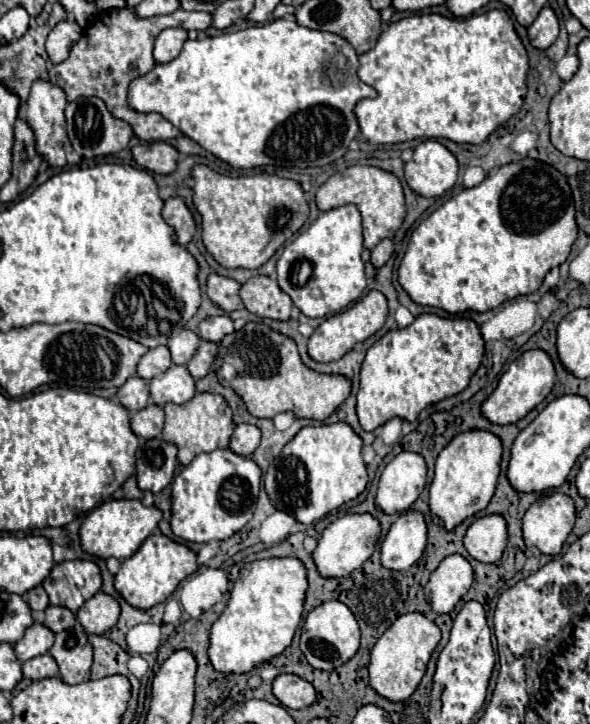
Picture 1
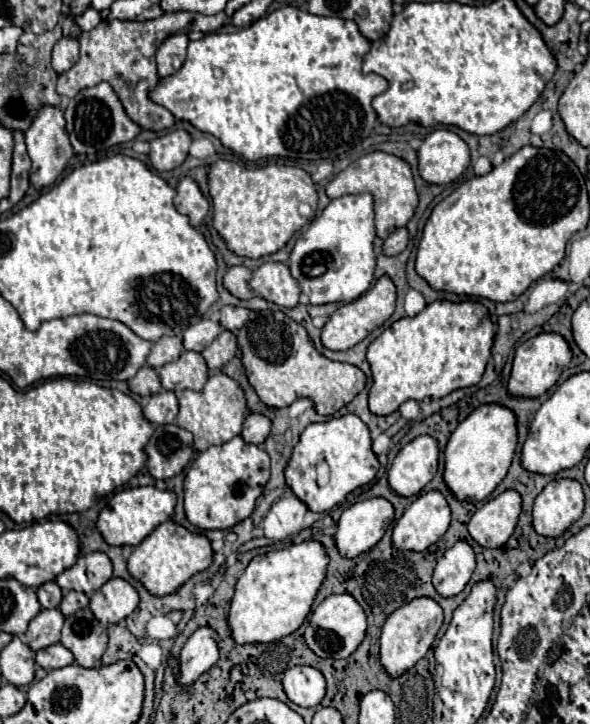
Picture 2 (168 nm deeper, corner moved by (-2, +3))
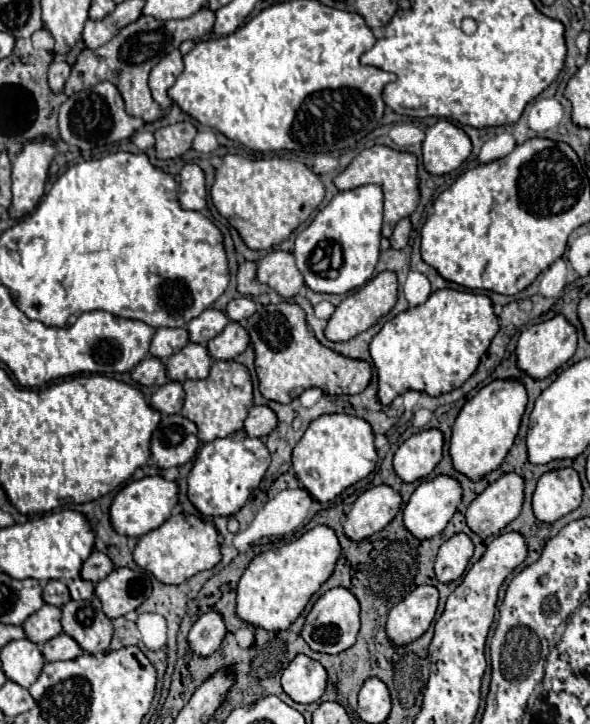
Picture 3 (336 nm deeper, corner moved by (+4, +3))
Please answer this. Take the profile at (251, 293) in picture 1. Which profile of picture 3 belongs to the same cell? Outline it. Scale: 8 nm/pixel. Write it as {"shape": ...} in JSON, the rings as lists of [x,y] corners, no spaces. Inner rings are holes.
{"shape":[[[270,251],[258,261],[258,281],[270,285],[284,299],[292,299],[304,285],[304,275],[290,251]]]}

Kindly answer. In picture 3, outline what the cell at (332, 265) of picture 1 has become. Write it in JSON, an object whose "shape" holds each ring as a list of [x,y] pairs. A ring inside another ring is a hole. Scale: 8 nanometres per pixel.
{"shape":[[[362,185],[350,191],[340,191],[318,215],[314,221],[296,237],[296,265],[304,273],[306,285],[318,293],[348,293],[362,287],[372,279],[374,267],[380,255],[382,239],[382,211],[384,211],[384,193],[380,185]]]}

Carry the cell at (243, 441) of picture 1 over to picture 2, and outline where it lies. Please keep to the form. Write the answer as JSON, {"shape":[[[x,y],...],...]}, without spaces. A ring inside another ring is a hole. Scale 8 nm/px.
{"shape":[[[250,413],[250,415],[244,419],[240,437],[242,437],[246,443],[262,445],[264,439],[268,437],[268,433],[270,433],[270,421],[268,421],[268,417],[264,417],[264,415],[260,415],[260,413]]]}

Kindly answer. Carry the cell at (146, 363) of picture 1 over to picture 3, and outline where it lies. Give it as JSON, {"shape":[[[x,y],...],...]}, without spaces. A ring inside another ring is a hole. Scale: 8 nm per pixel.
{"shape":[[[160,327],[156,329],[156,335],[150,345],[150,355],[158,359],[168,359],[170,355],[178,353],[188,343],[188,331],[186,329],[172,329],[172,327]]]}

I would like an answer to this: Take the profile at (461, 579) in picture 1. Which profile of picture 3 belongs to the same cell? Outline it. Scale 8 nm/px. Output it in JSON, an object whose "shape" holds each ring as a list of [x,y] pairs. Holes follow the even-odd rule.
{"shape":[[[456,533],[448,541],[442,543],[438,555],[436,555],[436,577],[442,583],[450,583],[462,577],[466,571],[466,565],[474,553],[474,543],[466,533]]]}

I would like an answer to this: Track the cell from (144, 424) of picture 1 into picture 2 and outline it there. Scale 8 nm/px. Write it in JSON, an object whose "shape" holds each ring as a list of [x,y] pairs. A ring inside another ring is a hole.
{"shape":[[[160,391],[152,395],[152,399],[142,407],[144,419],[150,421],[152,425],[168,425],[174,423],[176,413],[178,413],[178,401],[174,393]]]}

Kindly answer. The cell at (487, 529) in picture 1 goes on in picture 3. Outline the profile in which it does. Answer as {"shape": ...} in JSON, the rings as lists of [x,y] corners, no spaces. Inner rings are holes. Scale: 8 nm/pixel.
{"shape":[[[504,473],[492,481],[468,507],[466,521],[482,539],[498,535],[514,521],[524,503],[524,479],[518,473]]]}

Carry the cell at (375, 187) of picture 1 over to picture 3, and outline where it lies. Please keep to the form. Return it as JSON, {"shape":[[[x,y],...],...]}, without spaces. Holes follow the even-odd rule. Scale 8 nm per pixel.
{"shape":[[[374,145],[370,149],[364,149],[358,157],[352,159],[352,163],[334,179],[334,185],[340,191],[352,189],[352,187],[360,187],[360,185],[368,185],[368,183],[376,183],[384,189],[384,225],[382,225],[382,235],[390,237],[396,223],[408,215],[414,213],[414,209],[420,203],[420,179],[418,179],[418,157],[412,153],[404,153],[404,151],[396,151],[384,145]]]}

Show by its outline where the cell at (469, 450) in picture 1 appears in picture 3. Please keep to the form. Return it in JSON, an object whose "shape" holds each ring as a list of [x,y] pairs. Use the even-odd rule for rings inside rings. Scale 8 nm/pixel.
{"shape":[[[494,379],[482,387],[460,411],[452,427],[450,455],[454,469],[468,475],[472,481],[494,471],[510,451],[520,429],[520,419],[526,409],[526,389],[518,379]]]}

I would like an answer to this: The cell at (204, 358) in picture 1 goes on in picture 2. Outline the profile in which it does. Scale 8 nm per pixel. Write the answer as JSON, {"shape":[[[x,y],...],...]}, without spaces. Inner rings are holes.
{"shape":[[[222,331],[222,333],[212,341],[212,345],[208,345],[208,347],[202,351],[202,357],[204,357],[208,369],[220,369],[220,367],[226,365],[236,353],[238,353],[238,349],[236,349],[236,335],[230,333],[230,331]]]}

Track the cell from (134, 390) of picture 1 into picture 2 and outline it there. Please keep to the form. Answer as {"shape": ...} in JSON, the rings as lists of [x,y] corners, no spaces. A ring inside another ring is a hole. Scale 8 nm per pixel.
{"shape":[[[142,367],[130,381],[128,381],[128,389],[140,397],[150,397],[150,395],[156,395],[162,385],[160,385],[160,379],[156,377],[156,371],[150,369],[150,367]]]}

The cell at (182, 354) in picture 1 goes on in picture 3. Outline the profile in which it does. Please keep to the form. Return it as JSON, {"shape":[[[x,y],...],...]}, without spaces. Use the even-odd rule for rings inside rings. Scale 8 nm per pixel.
{"shape":[[[208,307],[206,311],[202,311],[198,317],[194,317],[188,325],[188,333],[190,333],[190,341],[206,345],[212,337],[216,337],[218,333],[222,333],[222,329],[230,323],[228,315],[224,311],[218,311],[214,307]]]}

